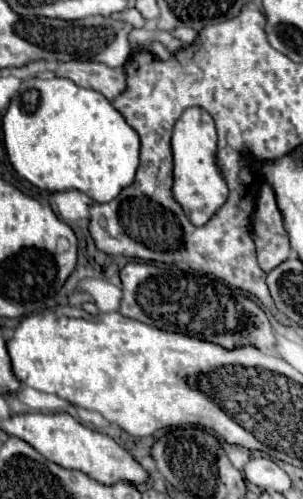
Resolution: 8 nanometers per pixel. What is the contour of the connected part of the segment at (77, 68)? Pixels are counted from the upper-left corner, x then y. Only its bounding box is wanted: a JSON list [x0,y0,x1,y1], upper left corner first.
[57,62,125,102]

